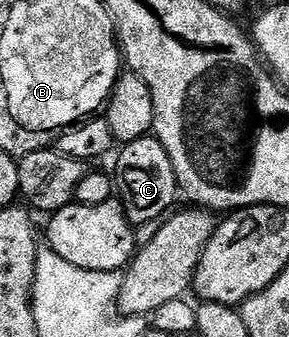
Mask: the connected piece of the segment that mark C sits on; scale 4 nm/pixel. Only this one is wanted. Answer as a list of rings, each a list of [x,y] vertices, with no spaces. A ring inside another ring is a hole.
[[[154,136],[139,138],[124,150],[127,151],[123,154],[123,166],[127,171],[119,178],[118,201],[121,209],[132,227],[140,228],[139,226],[147,226],[155,221],[158,223],[172,209],[170,206],[174,204],[175,198],[180,197],[179,185],[173,166],[169,164],[169,156]]]

